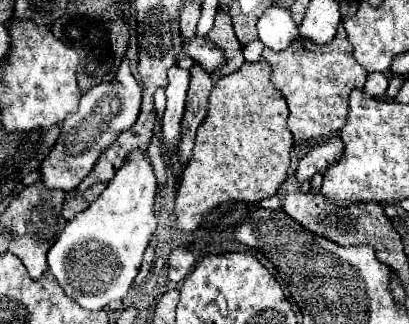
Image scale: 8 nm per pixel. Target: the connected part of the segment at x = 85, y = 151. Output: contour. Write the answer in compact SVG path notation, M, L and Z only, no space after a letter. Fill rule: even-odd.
M124 58L118 70L118 80L98 84L84 92L78 110L66 116L66 120L62 122L62 132L56 146L52 148L52 156L48 156L40 168L40 180L44 188L64 192L74 190L94 168L98 156L118 138L118 134L136 122L140 114L140 102L142 90L130 72L128 60Z

